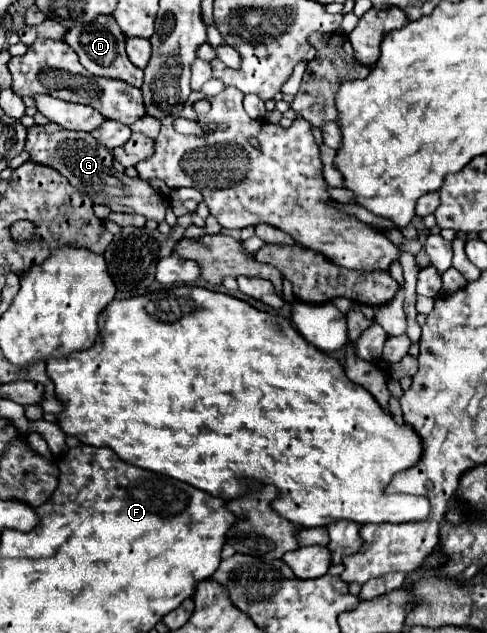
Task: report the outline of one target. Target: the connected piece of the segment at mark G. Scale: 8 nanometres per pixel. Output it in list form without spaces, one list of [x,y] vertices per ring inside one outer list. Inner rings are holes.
[[[48,122],[42,128],[34,126],[28,130],[24,150],[30,154],[28,160],[36,164],[52,166],[54,170],[64,174],[76,190],[90,196],[94,204],[104,204],[112,212],[142,214],[144,218],[152,218],[156,222],[164,220],[168,200],[160,192],[156,192],[148,182],[118,172],[112,164],[114,158],[108,152],[108,148],[100,146],[100,142],[96,142],[90,132],[72,132],[62,128],[60,124]]]

